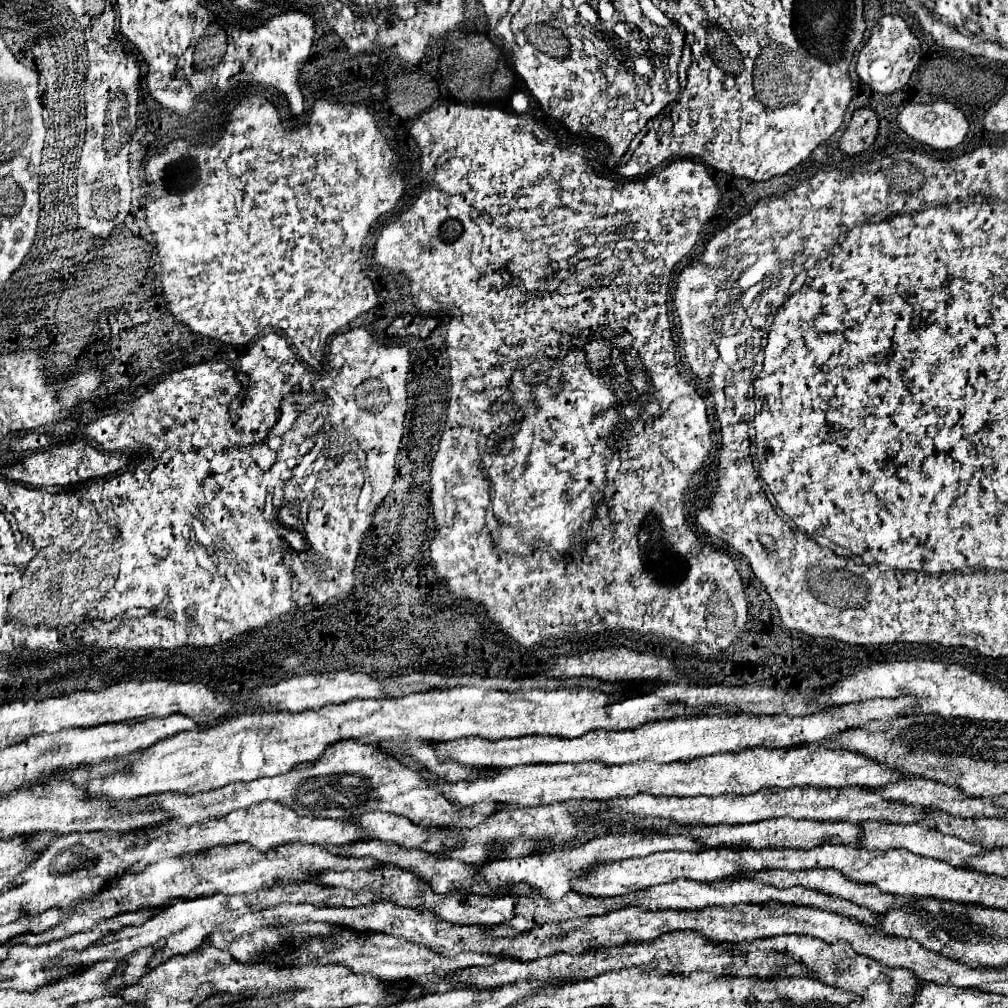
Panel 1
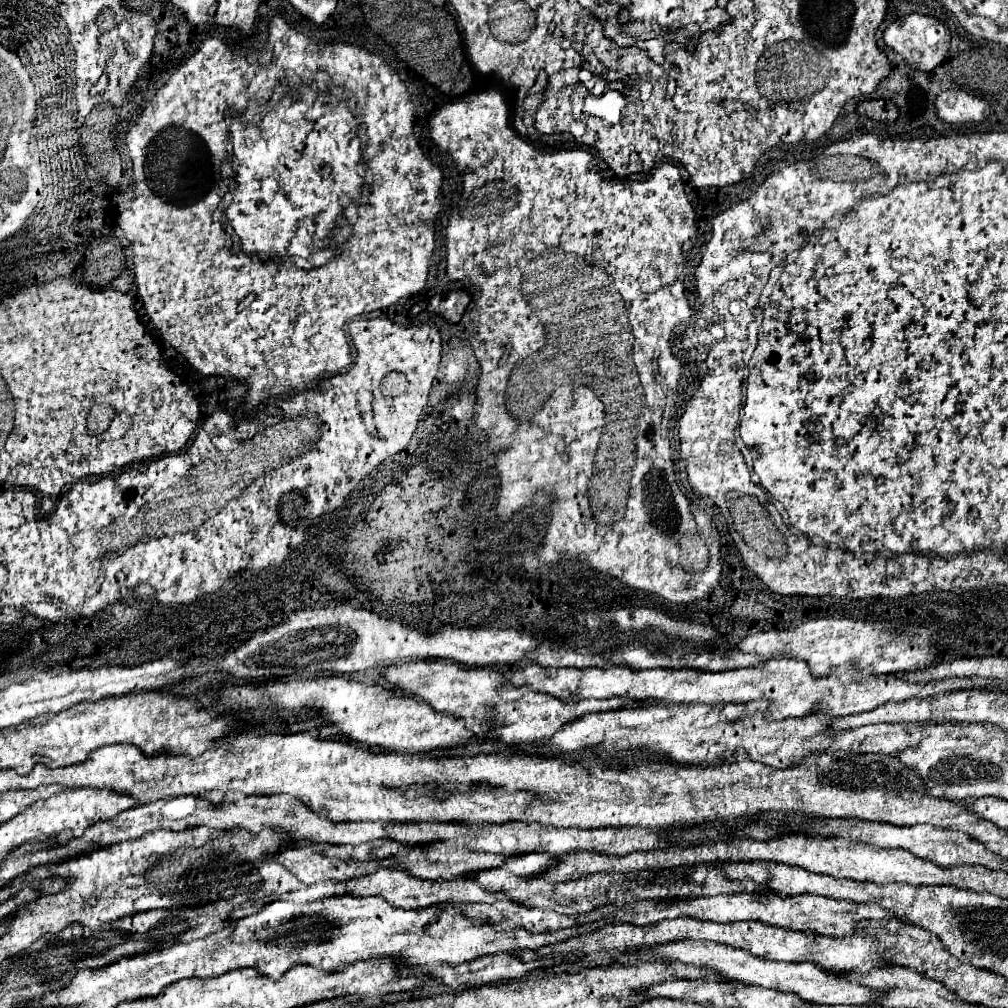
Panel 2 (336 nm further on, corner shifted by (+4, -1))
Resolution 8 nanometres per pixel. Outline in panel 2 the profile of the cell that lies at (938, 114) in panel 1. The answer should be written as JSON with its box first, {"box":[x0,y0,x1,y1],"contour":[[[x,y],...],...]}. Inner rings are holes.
{"box":[935,91,991,125],"contour":[[[943,91],[935,99],[937,117],[949,125],[965,125],[965,123],[981,123],[987,119],[991,107],[987,101],[979,99],[973,93],[965,91]]]}

